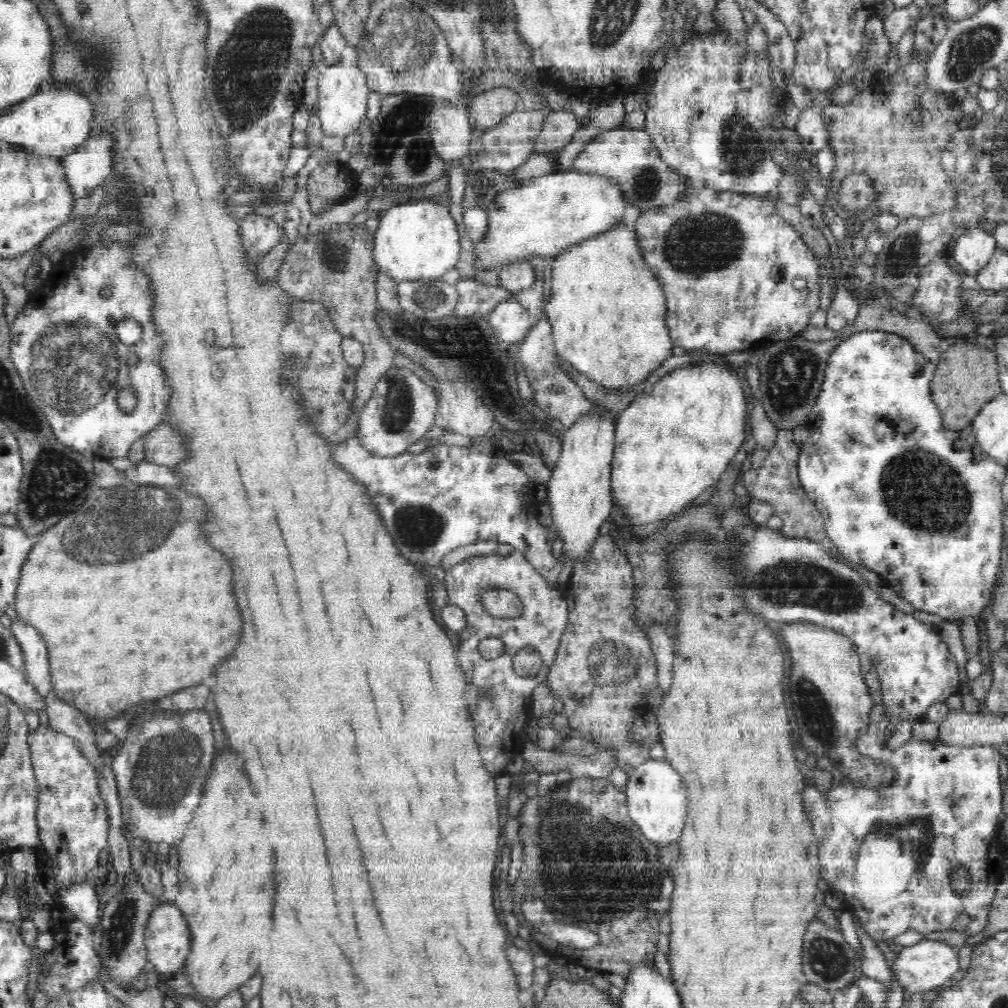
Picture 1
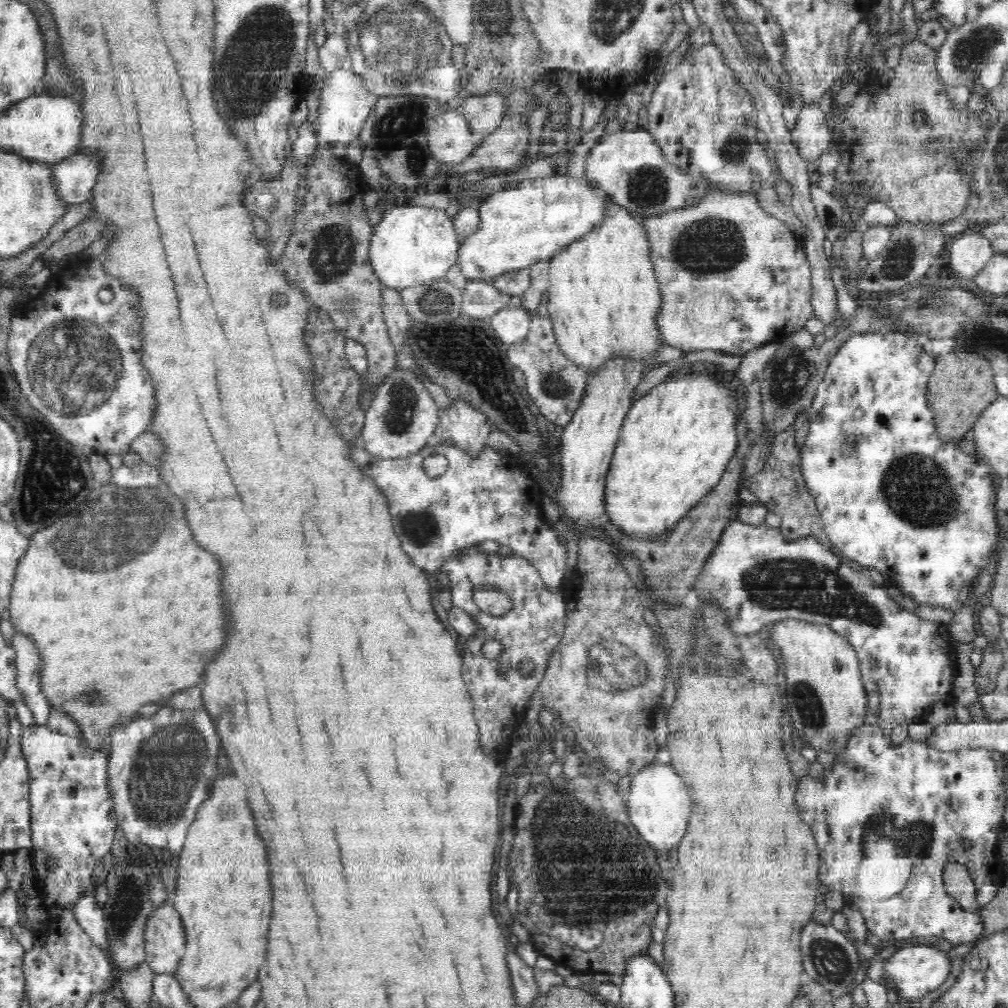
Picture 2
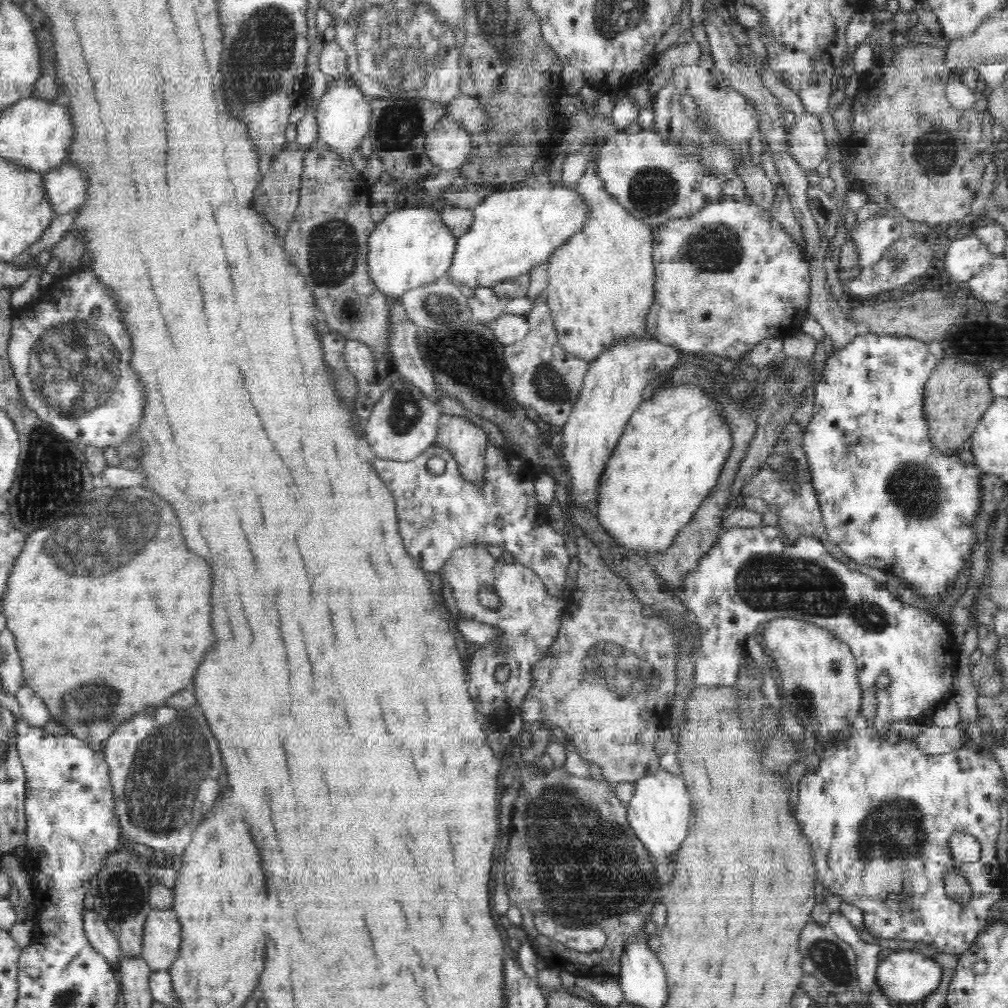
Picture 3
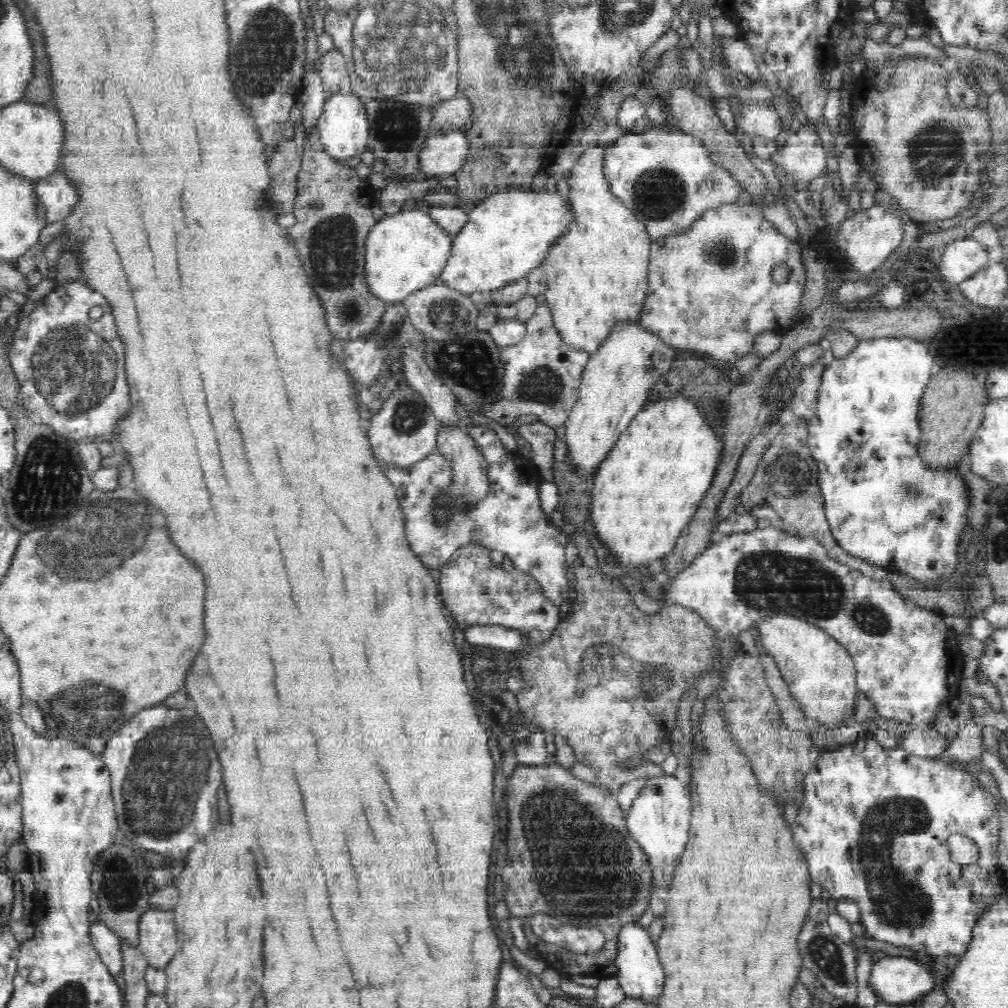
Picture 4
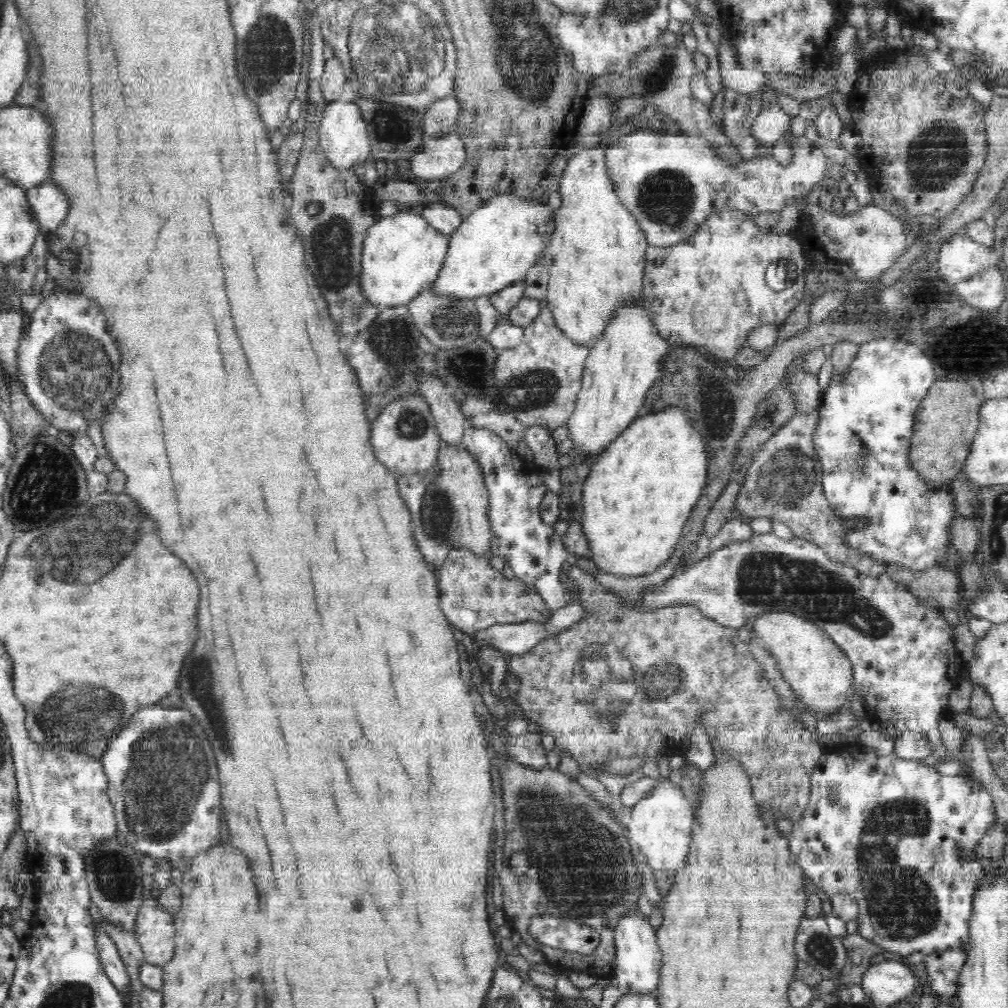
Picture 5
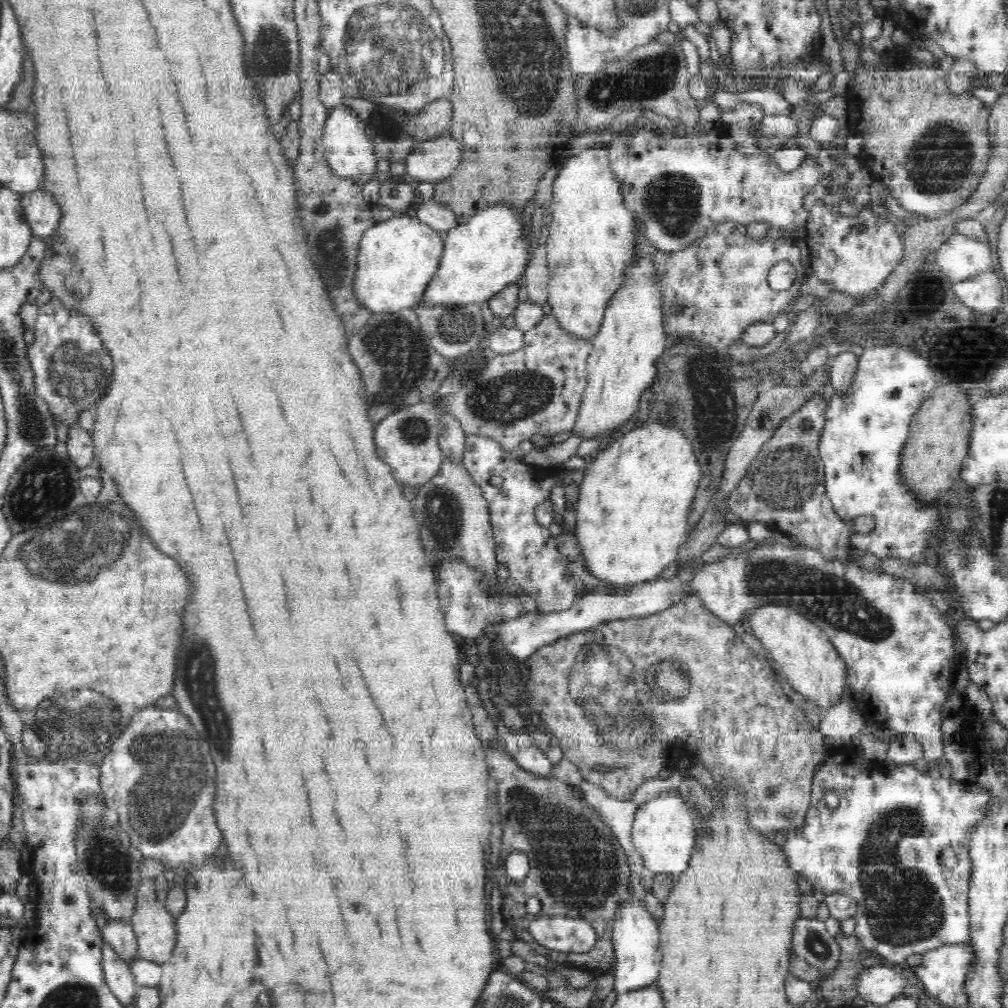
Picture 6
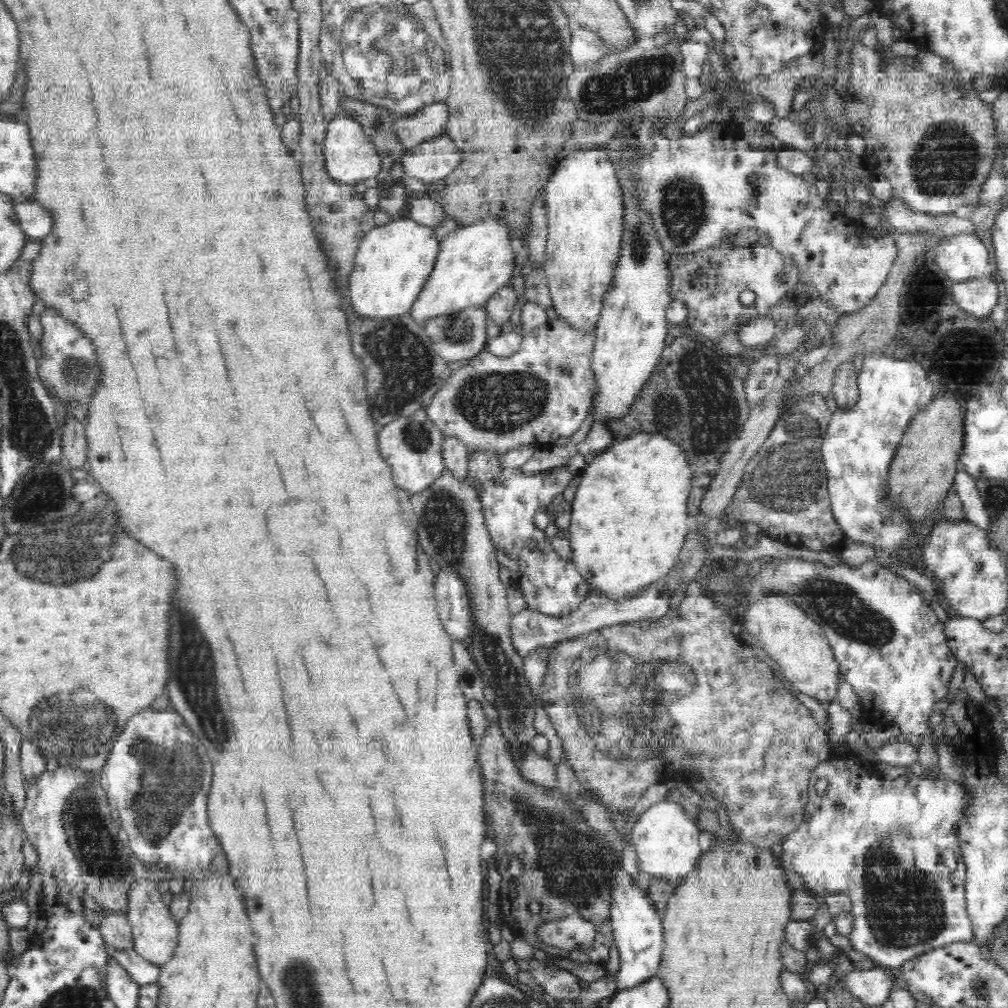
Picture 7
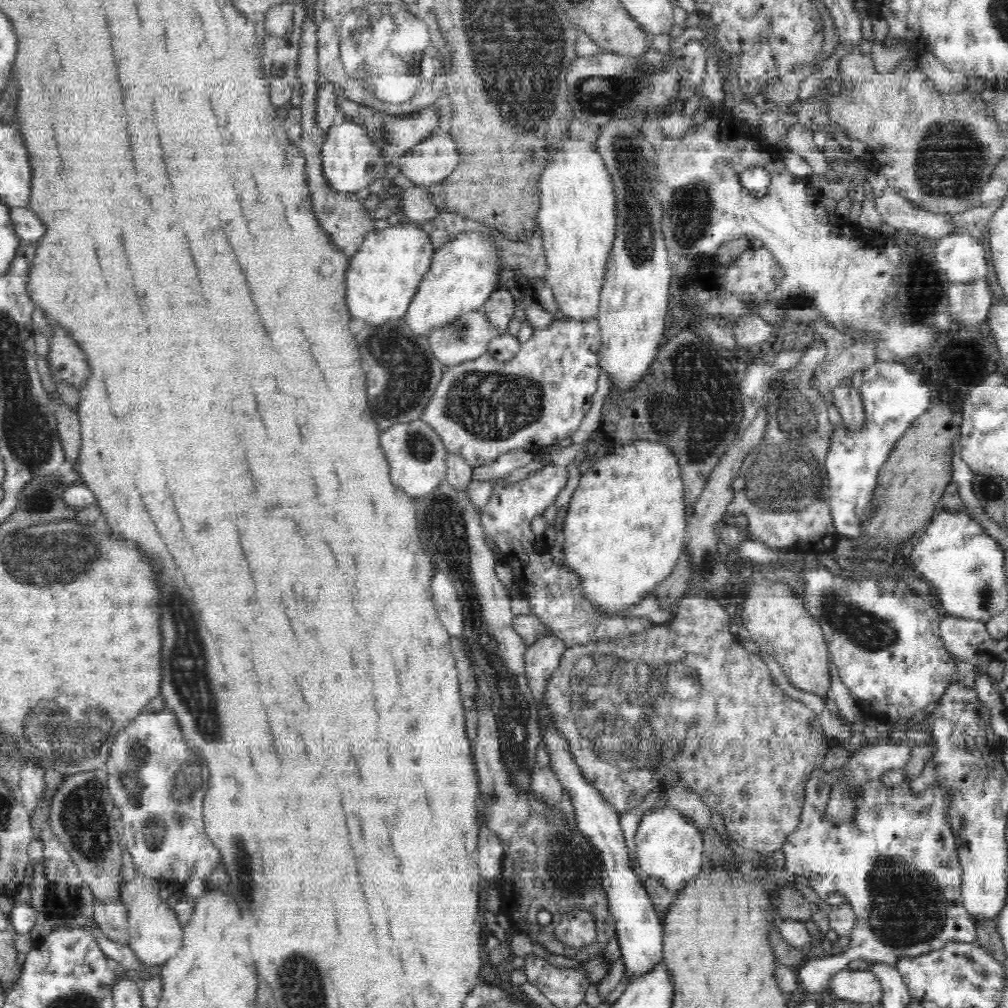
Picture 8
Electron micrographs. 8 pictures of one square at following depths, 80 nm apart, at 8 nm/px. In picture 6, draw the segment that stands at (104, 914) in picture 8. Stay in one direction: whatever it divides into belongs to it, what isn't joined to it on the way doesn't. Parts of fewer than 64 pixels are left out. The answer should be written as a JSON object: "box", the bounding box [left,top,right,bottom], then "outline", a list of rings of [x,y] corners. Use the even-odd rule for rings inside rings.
{"box":[101,919,140,964],"outline":[[[107,919],[101,931],[103,940],[108,941],[109,947],[121,956],[121,960],[132,964],[140,957],[137,954],[137,938],[130,922],[123,922],[122,919]]]}

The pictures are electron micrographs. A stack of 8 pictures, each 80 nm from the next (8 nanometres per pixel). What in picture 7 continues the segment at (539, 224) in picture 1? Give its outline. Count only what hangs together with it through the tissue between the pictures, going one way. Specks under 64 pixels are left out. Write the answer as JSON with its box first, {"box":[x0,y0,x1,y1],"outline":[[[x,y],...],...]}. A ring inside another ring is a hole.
{"box":[409,216,514,324],"outline":[[[486,216],[472,225],[463,225],[441,242],[436,264],[427,284],[409,310],[418,324],[426,324],[438,315],[450,315],[468,306],[484,306],[514,274],[514,254],[510,246],[510,228],[498,216]]]}

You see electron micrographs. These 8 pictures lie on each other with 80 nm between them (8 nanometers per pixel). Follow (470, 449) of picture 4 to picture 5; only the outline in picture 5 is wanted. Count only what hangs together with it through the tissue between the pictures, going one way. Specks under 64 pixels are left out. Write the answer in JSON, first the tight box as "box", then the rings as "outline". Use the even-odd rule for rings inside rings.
{"box":[420,444,492,560],"outline":[[[440,444],[436,463],[439,475],[430,481],[421,506],[420,522],[424,532],[436,542],[451,544],[456,550],[469,550],[489,560],[492,556],[487,522],[489,496],[478,462],[472,460],[464,448],[454,450]]]}

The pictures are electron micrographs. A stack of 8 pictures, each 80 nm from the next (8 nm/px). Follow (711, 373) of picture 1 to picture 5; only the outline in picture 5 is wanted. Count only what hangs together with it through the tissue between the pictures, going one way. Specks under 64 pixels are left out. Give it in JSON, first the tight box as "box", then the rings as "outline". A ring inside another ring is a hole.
{"box":[581,408,707,577],"outline":[[[668,408],[660,414],[640,414],[625,431],[622,431],[618,438],[610,443],[606,450],[602,452],[598,460],[591,464],[590,472],[585,478],[585,483],[581,492],[583,515],[581,525],[585,534],[589,549],[591,550],[592,560],[589,565],[595,571],[604,574],[614,574],[614,576],[631,577],[646,576],[652,574],[658,566],[662,566],[670,561],[674,556],[677,545],[681,540],[686,521],[694,510],[697,500],[700,498],[702,489],[707,479],[707,450],[702,438],[698,436],[698,432],[694,432],[692,422],[686,418],[686,414],[678,408]]]}

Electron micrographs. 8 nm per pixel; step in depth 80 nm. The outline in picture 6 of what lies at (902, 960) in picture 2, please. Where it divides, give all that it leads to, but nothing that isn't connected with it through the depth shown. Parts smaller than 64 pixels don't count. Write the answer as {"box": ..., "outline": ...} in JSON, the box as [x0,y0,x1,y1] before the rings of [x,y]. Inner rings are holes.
{"box":[857,966,906,1006],"outline":[[[872,966],[857,974],[857,994],[866,1003],[884,1006],[902,995],[906,980],[892,966]]]}

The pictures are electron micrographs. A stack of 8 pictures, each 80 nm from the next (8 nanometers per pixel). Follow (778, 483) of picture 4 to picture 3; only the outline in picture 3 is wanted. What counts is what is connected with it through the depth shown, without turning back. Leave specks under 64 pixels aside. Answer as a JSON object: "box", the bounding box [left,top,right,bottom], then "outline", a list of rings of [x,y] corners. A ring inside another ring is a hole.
{"box":[740,419,887,583],"outline":[[[792,419],[780,433],[774,448],[768,455],[761,469],[752,477],[752,480],[741,490],[740,498],[752,496],[752,498],[762,498],[766,502],[769,511],[776,513],[779,520],[779,526],[782,528],[786,538],[795,540],[801,536],[816,537],[827,548],[827,551],[850,568],[872,577],[872,580],[878,583],[885,583],[887,572],[882,569],[873,569],[865,564],[852,564],[852,559],[848,558],[838,545],[828,539],[826,526],[822,520],[820,504],[818,504],[818,495],[814,491],[814,485],[811,482],[810,463],[806,462],[806,453],[804,453],[803,440],[805,430]]]}

